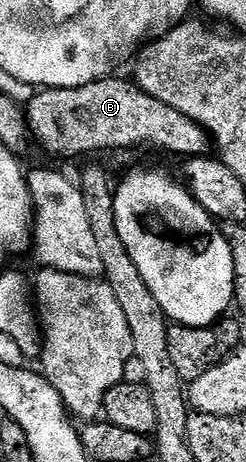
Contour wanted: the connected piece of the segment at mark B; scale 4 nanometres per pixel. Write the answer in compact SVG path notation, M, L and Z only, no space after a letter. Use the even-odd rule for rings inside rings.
M116 77L99 78L74 88L41 89L26 104L31 141L59 160L76 160L79 154L95 150L132 150L135 146L154 146L168 154L181 154L184 160L209 153L208 134L190 116L154 100L135 81L123 82Z

